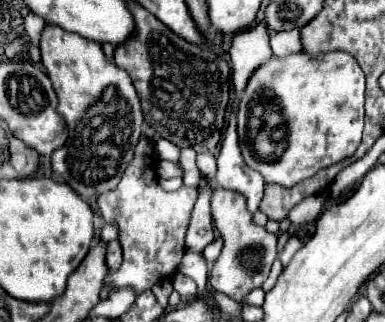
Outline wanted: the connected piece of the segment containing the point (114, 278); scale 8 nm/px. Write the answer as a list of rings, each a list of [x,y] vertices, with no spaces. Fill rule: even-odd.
[[[145,137],[135,147],[135,157],[127,165],[119,185],[113,191],[99,195],[97,203],[105,221],[119,225],[119,241],[123,247],[123,263],[117,271],[107,275],[107,283],[113,287],[131,285],[137,293],[151,289],[155,283],[173,277],[183,251],[185,231],[191,219],[193,205],[199,195],[199,187],[181,187],[177,191],[165,191],[155,183],[153,143]]]

